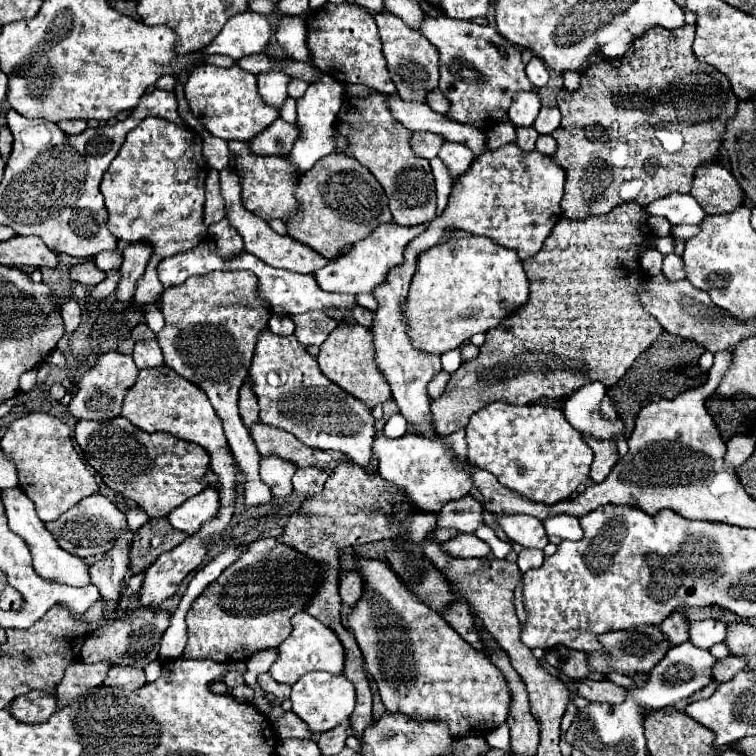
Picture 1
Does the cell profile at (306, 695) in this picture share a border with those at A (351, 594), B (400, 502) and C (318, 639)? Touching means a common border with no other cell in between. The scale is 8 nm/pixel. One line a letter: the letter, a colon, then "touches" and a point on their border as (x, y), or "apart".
A: apart
B: touches (355, 694)
C: touches (317, 670)

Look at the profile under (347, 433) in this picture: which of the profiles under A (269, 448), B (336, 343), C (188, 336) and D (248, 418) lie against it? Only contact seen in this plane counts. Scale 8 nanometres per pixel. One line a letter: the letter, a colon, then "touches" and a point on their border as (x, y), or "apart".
A: touches (307, 444)
B: touches (340, 386)
C: touches (253, 353)
D: touches (256, 398)

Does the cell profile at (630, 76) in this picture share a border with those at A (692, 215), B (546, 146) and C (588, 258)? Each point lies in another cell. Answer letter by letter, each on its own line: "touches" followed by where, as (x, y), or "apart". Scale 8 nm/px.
A: touches (667, 196)
B: touches (555, 143)
C: touches (606, 213)

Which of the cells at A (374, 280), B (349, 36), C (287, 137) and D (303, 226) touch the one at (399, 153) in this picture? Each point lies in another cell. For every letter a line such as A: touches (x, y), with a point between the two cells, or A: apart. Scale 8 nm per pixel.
A: touches (408, 225)
B: touches (381, 92)
C: apart
D: touches (376, 180)

